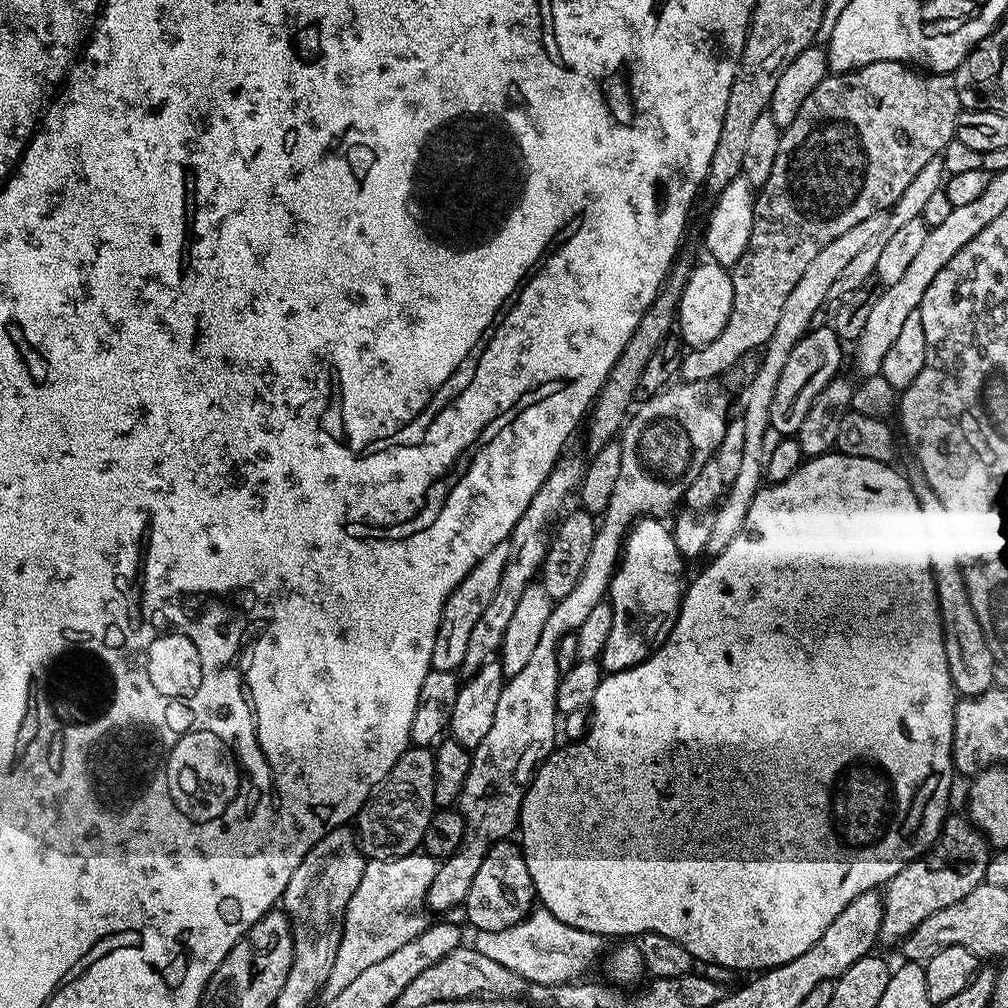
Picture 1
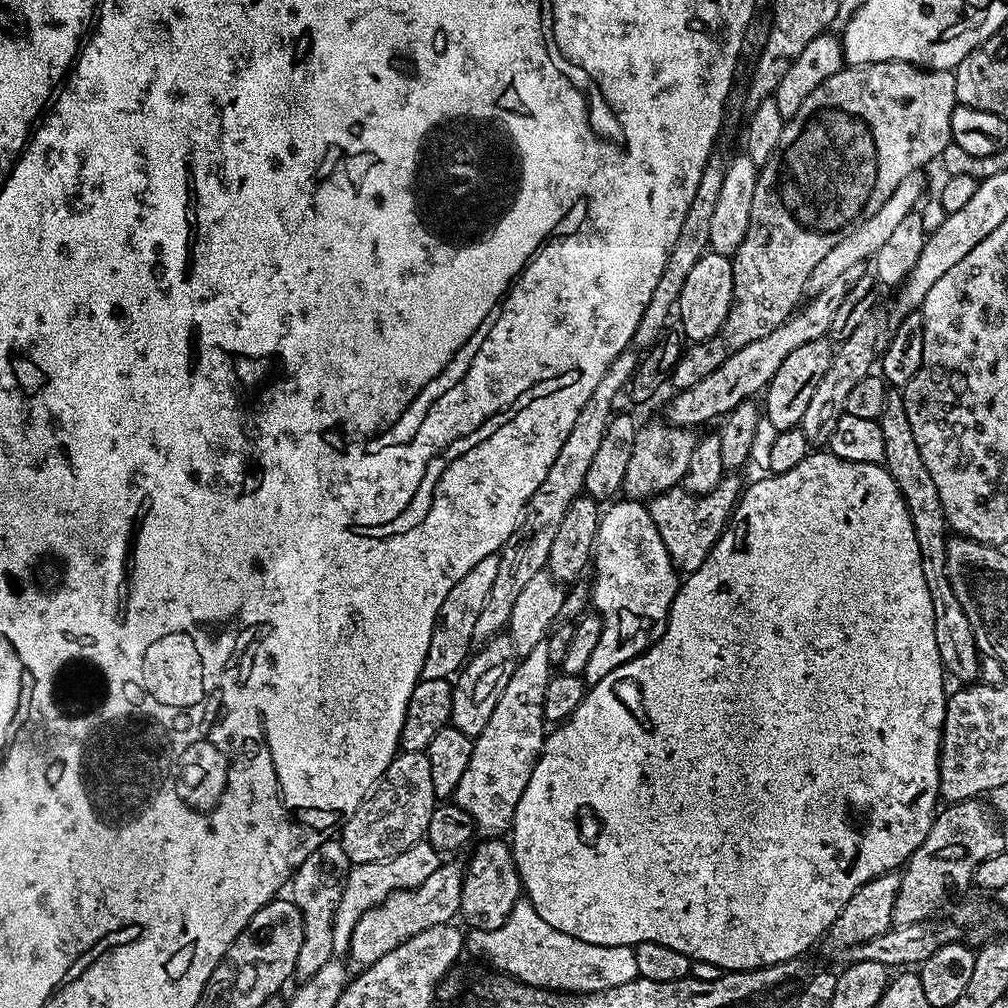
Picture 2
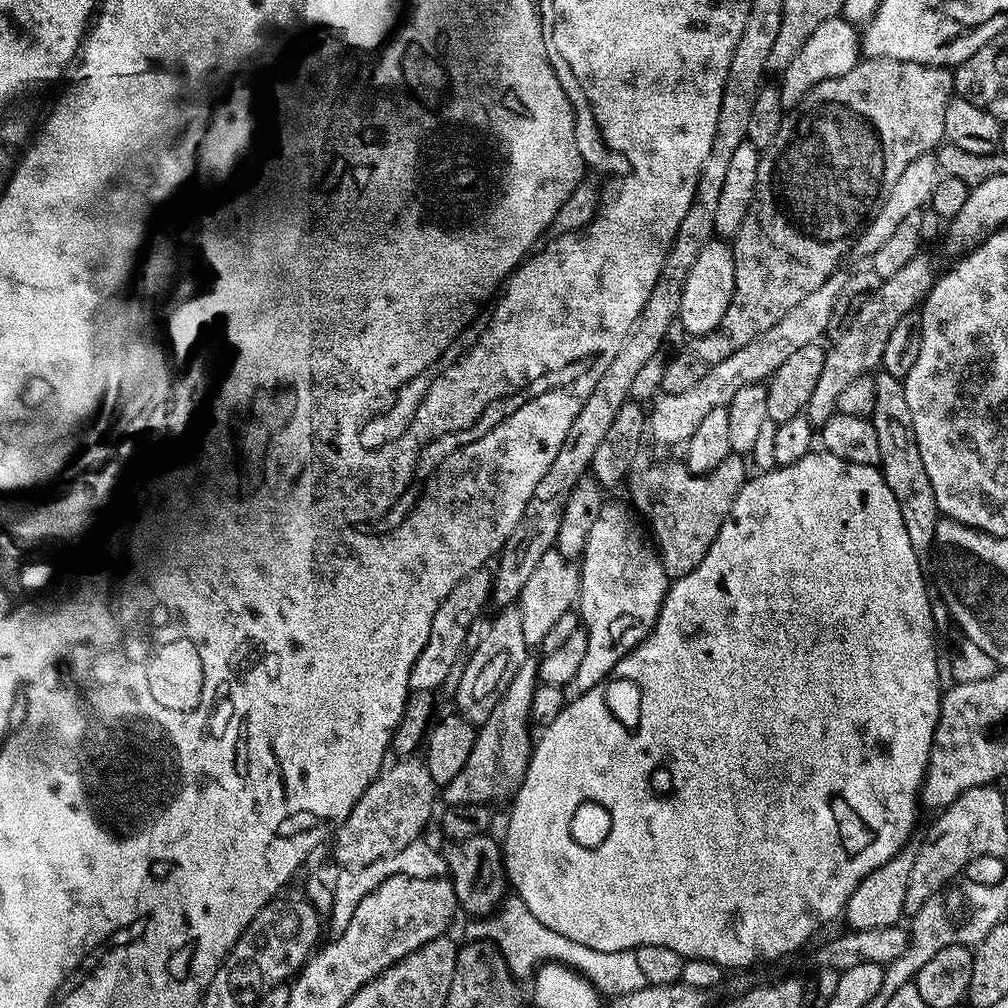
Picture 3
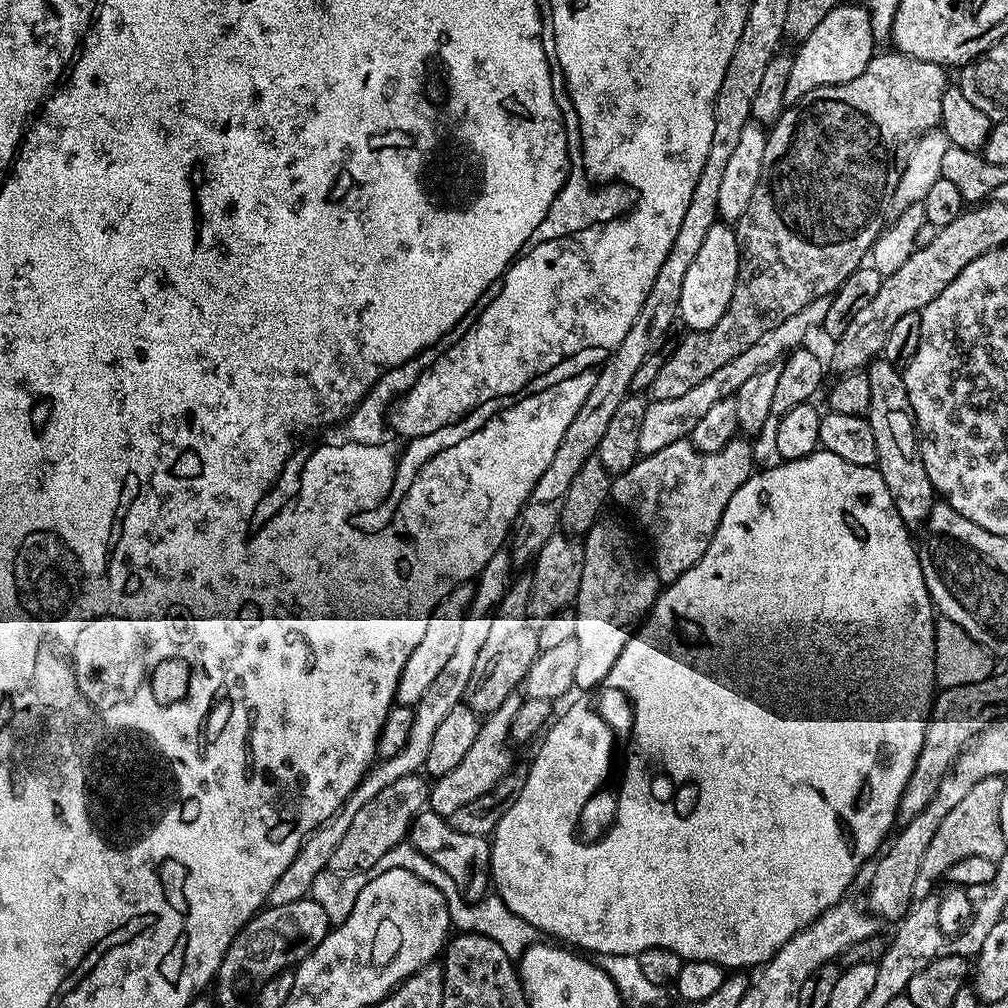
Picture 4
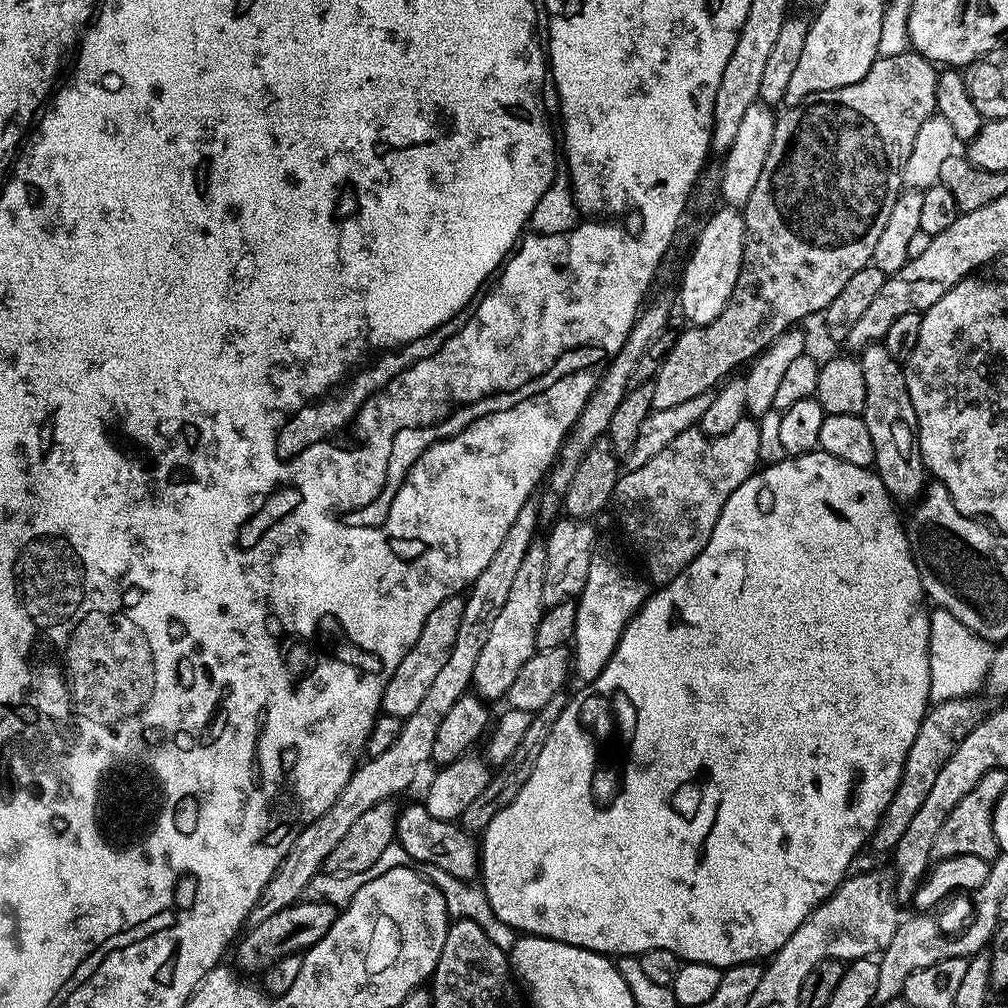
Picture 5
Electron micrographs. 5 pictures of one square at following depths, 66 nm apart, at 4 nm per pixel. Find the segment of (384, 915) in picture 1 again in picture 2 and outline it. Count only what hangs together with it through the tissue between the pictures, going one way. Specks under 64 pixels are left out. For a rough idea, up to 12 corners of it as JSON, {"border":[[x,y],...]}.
{"border":[[421,842],[349,867],[334,914],[334,953],[347,953],[366,909],[417,888],[441,857]]}

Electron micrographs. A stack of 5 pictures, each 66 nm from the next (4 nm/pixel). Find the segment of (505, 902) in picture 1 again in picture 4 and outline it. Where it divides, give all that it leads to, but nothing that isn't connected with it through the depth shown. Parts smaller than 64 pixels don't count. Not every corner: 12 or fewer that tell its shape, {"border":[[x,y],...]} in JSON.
{"border":[[439,811],[414,818],[407,839],[466,900],[490,888],[489,837],[458,834]]}

